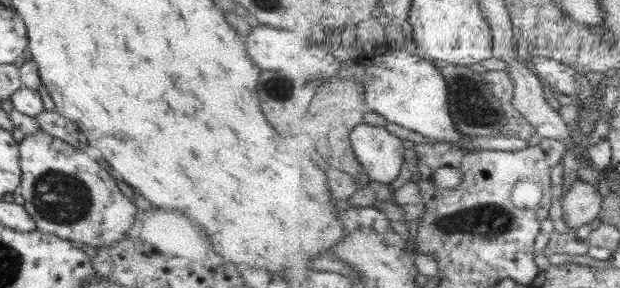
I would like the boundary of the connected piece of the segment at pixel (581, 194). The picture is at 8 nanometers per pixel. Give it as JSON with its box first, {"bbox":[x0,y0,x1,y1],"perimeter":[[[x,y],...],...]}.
{"bbox":[561,179,604,230],"perimeter":[[[577,179],[561,200],[564,223],[575,230],[589,225],[600,217],[604,199],[597,186]]]}

